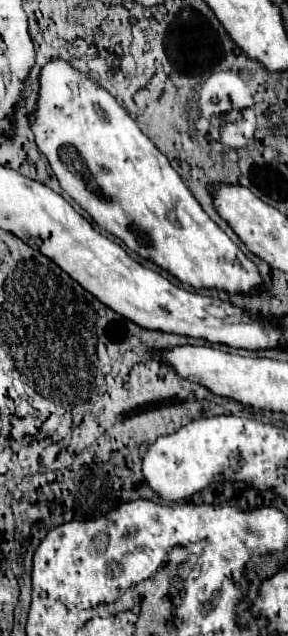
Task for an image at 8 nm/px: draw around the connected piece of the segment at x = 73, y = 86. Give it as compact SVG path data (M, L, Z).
M62 58L48 60L38 76L36 104L38 106L28 120L40 152L48 158L62 190L68 192L100 228L120 238L138 256L152 260L180 282L194 288L216 288L248 294L254 290L254 286L262 284L256 264L250 262L242 250L208 218L178 172L170 166L168 158L152 144L148 136L142 134L124 106L88 72L78 70Z

